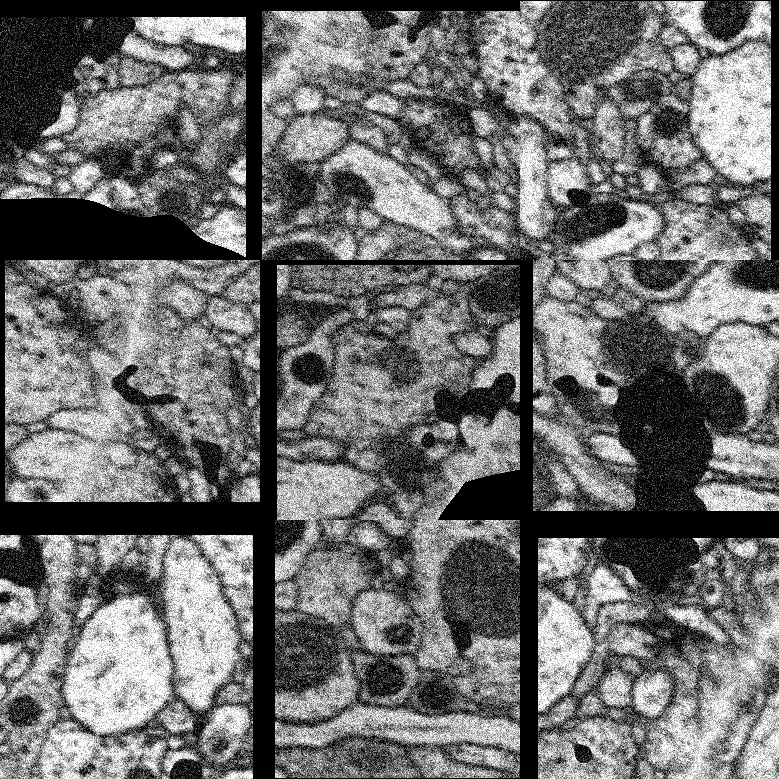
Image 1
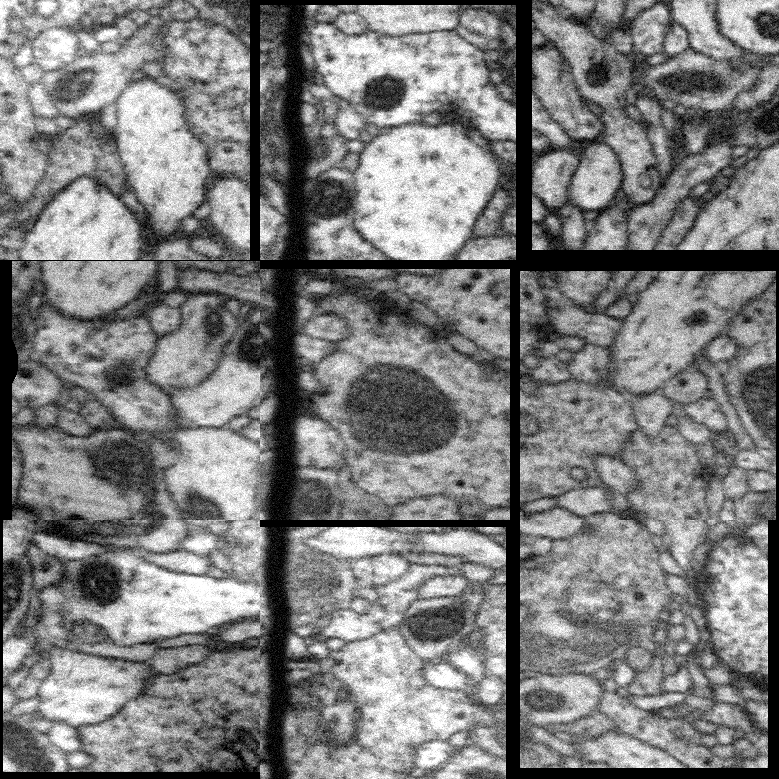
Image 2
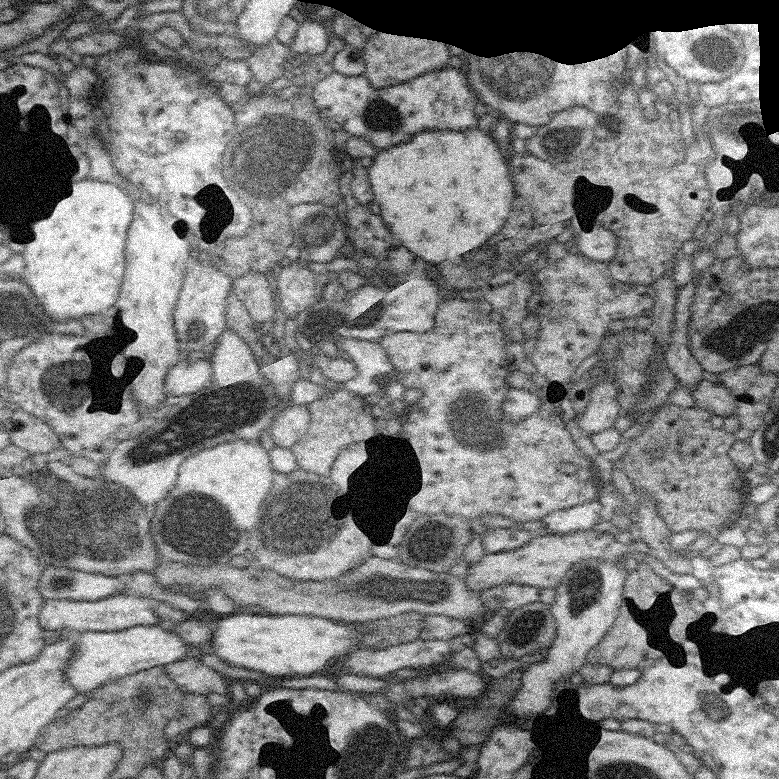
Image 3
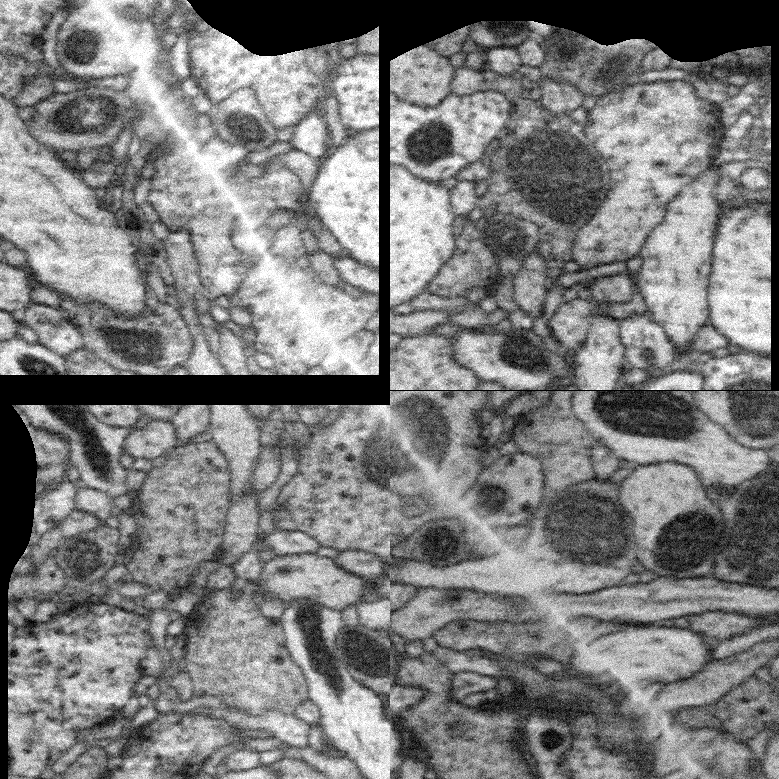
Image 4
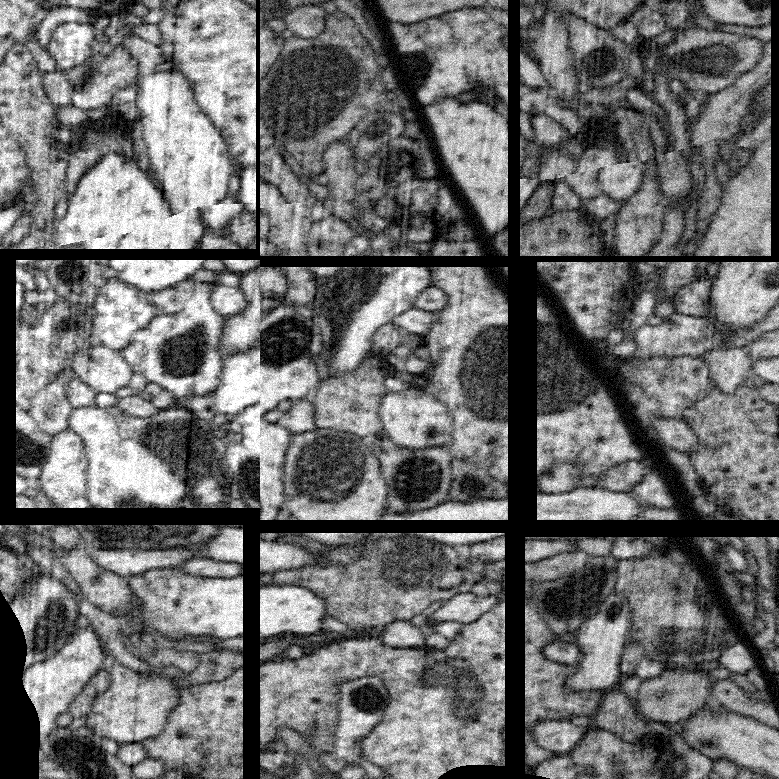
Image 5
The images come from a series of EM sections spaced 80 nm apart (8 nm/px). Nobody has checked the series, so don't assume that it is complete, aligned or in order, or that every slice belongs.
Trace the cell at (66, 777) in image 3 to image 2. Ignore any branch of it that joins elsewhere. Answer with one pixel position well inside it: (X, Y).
(84, 690)

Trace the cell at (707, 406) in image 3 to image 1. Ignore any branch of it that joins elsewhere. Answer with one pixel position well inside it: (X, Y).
(235, 318)

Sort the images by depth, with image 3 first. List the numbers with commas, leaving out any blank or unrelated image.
3, 4, 1, 5, 2

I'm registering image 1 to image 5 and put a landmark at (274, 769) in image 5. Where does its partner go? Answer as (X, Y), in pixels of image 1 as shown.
(177, 173)

